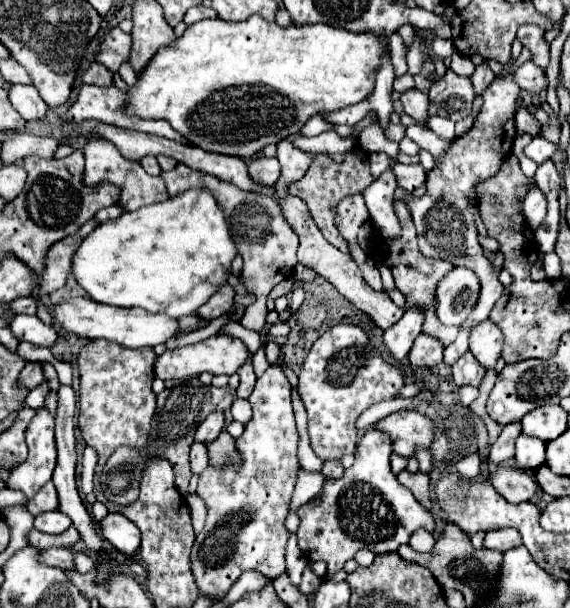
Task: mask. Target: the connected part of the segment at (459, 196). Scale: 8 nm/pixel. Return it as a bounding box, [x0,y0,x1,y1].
[404,74,520,330]

